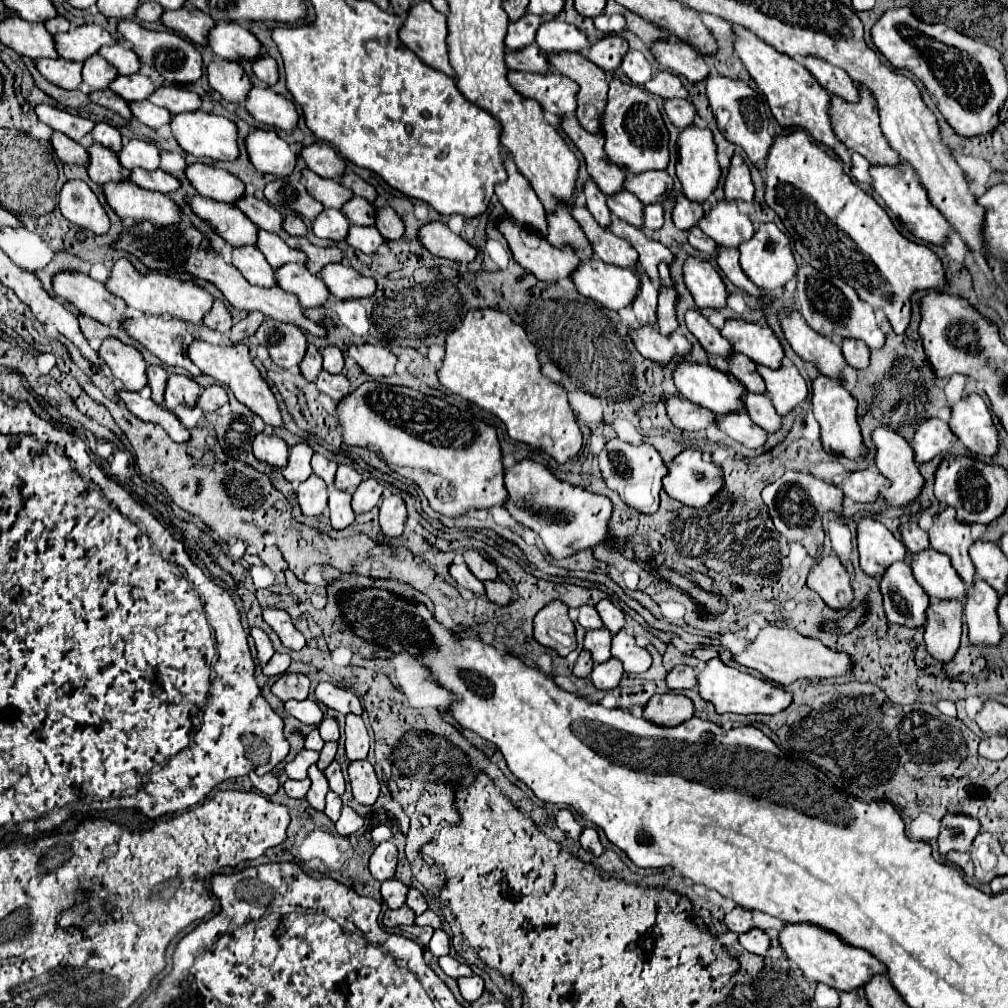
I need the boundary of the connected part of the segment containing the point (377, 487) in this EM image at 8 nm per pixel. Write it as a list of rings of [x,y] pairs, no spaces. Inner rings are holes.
[[[373,478],[363,480],[357,486],[357,490],[353,492],[353,512],[355,514],[369,512],[373,506],[377,506],[381,492],[383,492],[383,486],[377,480],[373,480]]]

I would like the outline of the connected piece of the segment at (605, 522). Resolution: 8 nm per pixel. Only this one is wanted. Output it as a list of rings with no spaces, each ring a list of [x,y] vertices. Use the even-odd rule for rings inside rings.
[[[521,460],[505,470],[505,488],[509,492],[509,504],[505,504],[505,508],[519,524],[541,536],[551,558],[563,560],[581,550],[595,548],[597,544],[615,546],[615,538],[609,530],[613,502],[607,496],[569,486],[553,478],[543,464],[533,460]]]

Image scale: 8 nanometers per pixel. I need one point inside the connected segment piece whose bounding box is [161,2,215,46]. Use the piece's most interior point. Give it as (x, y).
(191, 23)

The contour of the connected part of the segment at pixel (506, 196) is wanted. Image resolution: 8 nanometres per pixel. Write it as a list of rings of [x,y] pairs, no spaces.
[[[511,156],[505,160],[505,164],[507,164],[509,178],[507,178],[507,182],[497,184],[497,188],[495,188],[499,202],[503,204],[503,208],[509,212],[509,216],[517,224],[527,226],[545,238],[547,236],[547,216],[545,216],[543,204],[535,196],[529,180],[525,180],[521,176],[521,172],[513,164]]]

